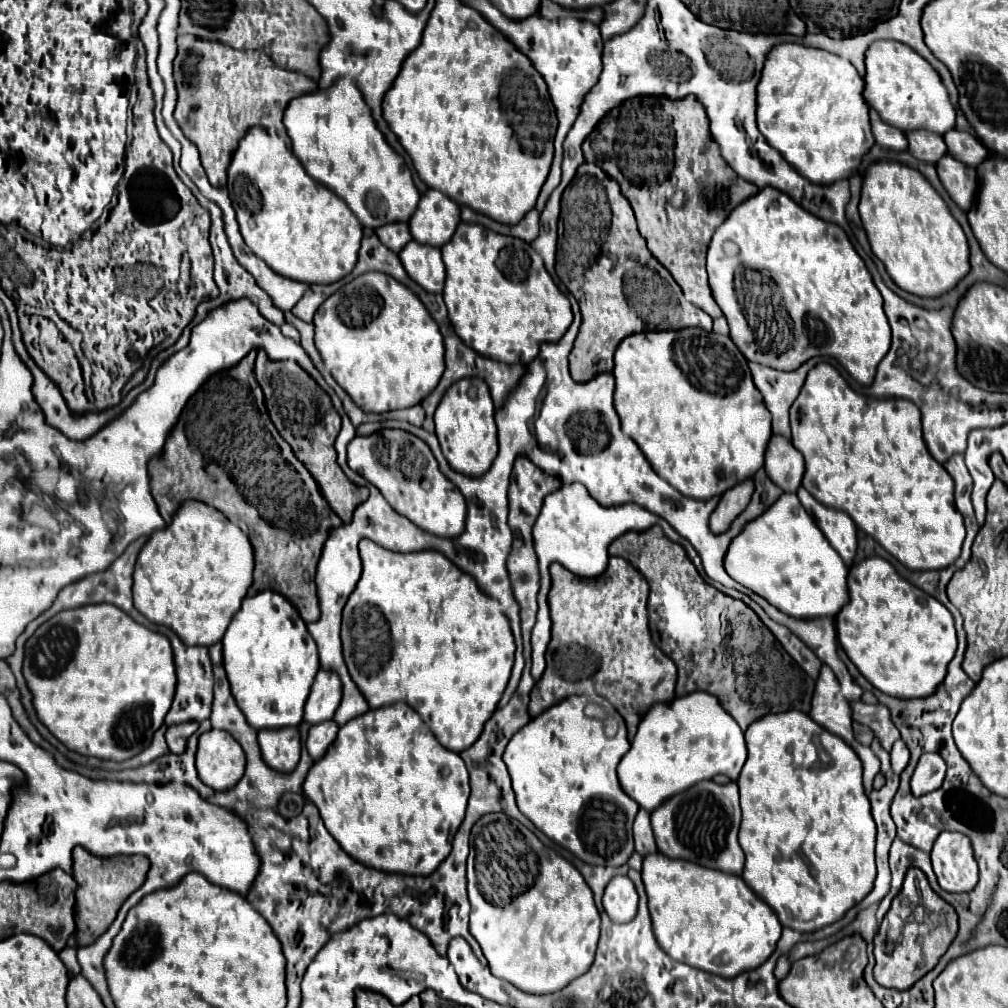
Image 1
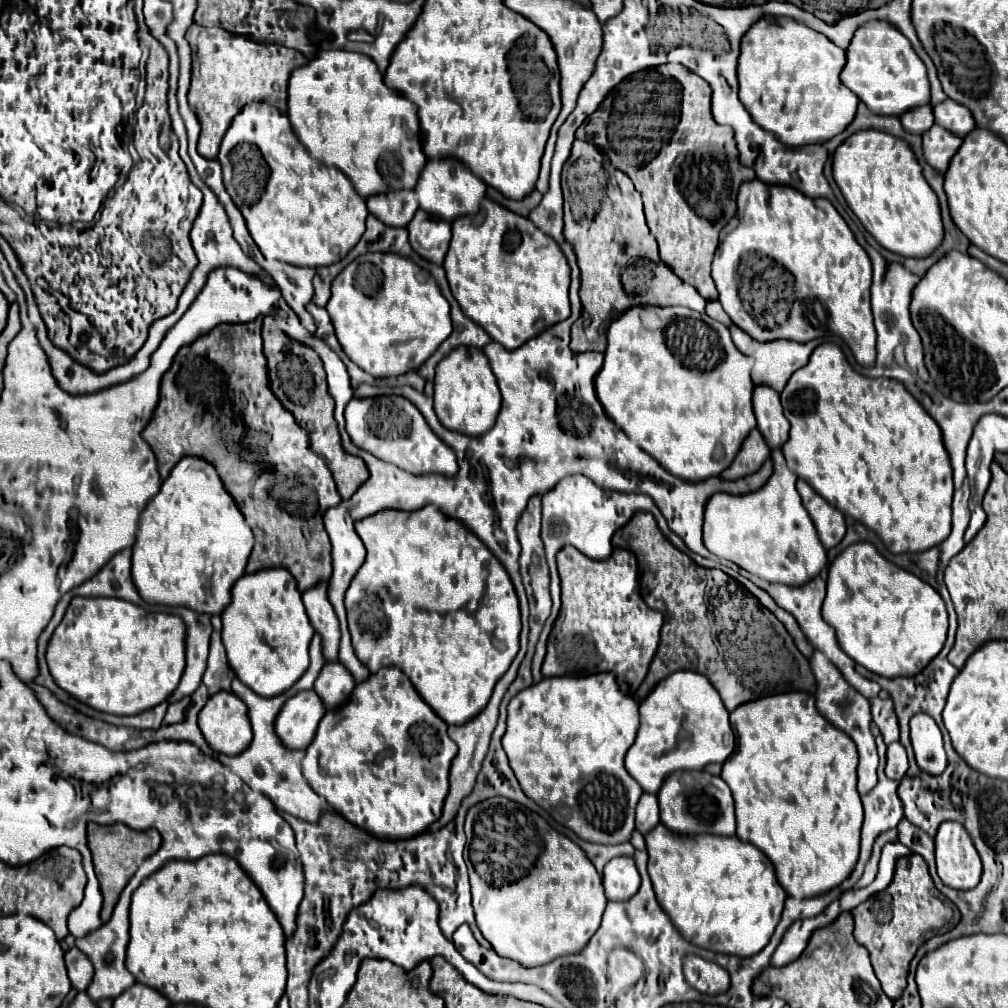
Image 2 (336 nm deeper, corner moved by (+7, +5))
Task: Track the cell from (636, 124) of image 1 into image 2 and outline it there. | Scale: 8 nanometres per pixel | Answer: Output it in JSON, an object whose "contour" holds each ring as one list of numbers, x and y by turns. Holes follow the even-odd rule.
{"contour":[[670,64,670,74,674,74,674,86,622,86,622,82,612,90,612,94,606,98,606,104,602,102,598,106,598,110,588,118,586,122,586,138,592,138,592,142,604,152,608,154,608,158,612,160,612,164,622,170,626,176,632,178,636,190,642,194,644,200,644,212,646,212,646,220,648,220,648,228,652,232,652,236,656,238,658,246,660,246,660,258,662,262,666,262,678,278,682,278,686,284,694,286,698,290,698,294,704,300,716,300,718,298,718,290,714,286,714,280,710,276,710,264,714,258,714,252,718,248,718,236,720,230,728,224,728,220,736,214,736,194,738,194,738,186,746,180,754,178,754,170,746,168,740,164,738,160,738,150,736,150,736,142,734,142,734,130,730,126,720,126,714,122,712,118,712,110,710,110,710,102,712,102,712,88,710,84,696,76,694,72,690,72,688,68,684,68,682,64]]}

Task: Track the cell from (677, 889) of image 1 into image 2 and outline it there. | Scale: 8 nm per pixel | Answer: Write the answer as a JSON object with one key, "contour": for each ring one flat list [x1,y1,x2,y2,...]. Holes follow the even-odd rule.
{"contour":[[664,824,646,834,648,874,658,902,692,944,734,956,758,954,770,940,786,900,770,858,738,836,676,836]]}

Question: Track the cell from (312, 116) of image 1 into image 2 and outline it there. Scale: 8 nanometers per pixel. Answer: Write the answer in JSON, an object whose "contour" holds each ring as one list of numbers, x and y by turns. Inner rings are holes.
{"contour":[[320,50,314,60,294,70,288,86,288,118,298,140,308,148,308,152,314,158,342,170,362,198,368,198,370,194,384,194,388,190,412,190,426,166,416,104,404,98,404,94,388,88,378,72,378,66,366,54]]}

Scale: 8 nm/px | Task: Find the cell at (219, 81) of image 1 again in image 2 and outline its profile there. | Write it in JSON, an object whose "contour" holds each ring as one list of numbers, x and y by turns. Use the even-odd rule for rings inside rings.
{"contour":[[192,24,186,34,192,46,192,86,188,92,188,102,194,106,198,120,202,122,198,152,204,158,216,158,220,142,232,122,232,118,250,100,262,100,278,106,286,112,288,100,288,78,290,72,308,60,298,50,290,50,276,44,252,42,246,36,230,34,218,26,202,28]]}

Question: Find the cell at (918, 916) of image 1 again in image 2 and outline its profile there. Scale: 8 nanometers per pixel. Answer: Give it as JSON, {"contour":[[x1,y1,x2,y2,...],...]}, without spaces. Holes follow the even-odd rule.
{"contour":[[910,854,910,856,896,860,896,872,894,872,892,884,882,894,872,894,868,900,858,904,852,910,852,916,854,916,854,924,856,924,854,936,870,952,870,962,872,962,876,978,882,984,882,990,886,992,888,998,896,1000,896,998,900,998,900,994,906,988,908,964,914,958,918,946,924,944,936,930,944,928,954,918,954,906,942,894,936,894,936,888,928,874,928,866,926,866,924,858,920,854]]}

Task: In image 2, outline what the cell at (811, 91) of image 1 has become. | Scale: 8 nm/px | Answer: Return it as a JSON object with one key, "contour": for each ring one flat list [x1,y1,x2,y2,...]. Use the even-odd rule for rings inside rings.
{"contour":[[764,16,750,26,742,38,740,58,738,58,738,82,740,82,740,102,750,112,752,120,764,130,774,132,780,142,788,146,822,144,832,136,840,134,852,120,858,108,858,96,840,82,840,72,846,64,846,54,824,34,808,28,792,18]]}

